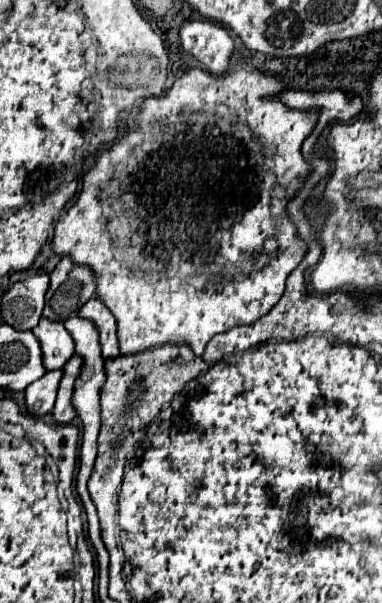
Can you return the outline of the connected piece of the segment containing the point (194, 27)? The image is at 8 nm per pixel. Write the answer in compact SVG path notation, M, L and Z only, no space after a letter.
M187 20L181 26L181 46L211 74L221 76L233 56L233 38L223 26L209 20Z

